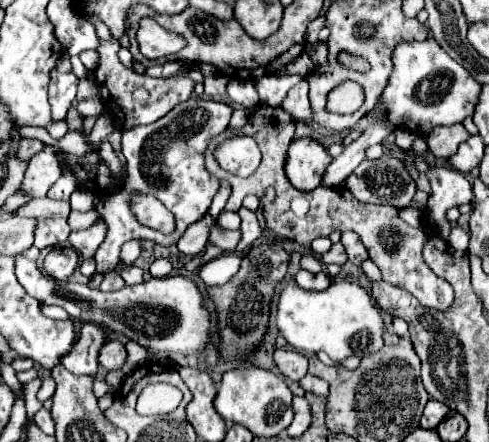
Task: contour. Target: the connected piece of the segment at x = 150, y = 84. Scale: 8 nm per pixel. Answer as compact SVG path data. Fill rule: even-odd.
M113 38L111 42L103 42L99 46L99 66L95 70L95 82L99 84L99 96L103 102L113 102L113 112L117 112L117 124L119 128L131 130L139 124L151 124L165 116L171 108L175 108L179 102L189 100L195 82L181 72L181 76L171 78L149 78L145 74L137 74L129 68L125 68L117 58L119 42Z

